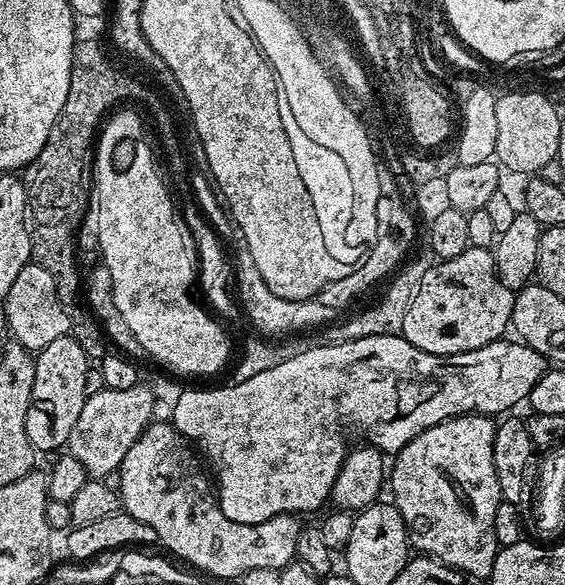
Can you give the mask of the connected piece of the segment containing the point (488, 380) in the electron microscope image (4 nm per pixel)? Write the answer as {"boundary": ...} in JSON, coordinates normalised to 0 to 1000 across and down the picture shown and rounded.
{"boundary":[[[713,573],[703,574],[655,574],[630,581],[607,581],[600,588],[559,588],[556,595],[542,595],[533,605],[512,612],[512,619],[497,619],[497,626],[483,626],[464,639],[448,639],[448,646],[434,646],[434,653],[404,655],[404,663],[338,663],[324,670],[310,684],[303,697],[301,723],[308,725],[331,752],[349,761],[354,774],[366,773],[370,785],[381,791],[381,807],[388,812],[384,821],[384,853],[388,868],[405,885],[421,896],[460,896],[485,882],[512,882],[558,875],[572,860],[588,853],[593,838],[593,819],[604,803],[607,786],[618,771],[618,757],[607,747],[612,732],[623,732],[635,745],[644,745],[648,757],[658,766],[669,766],[680,776],[697,776],[710,771],[720,757],[738,742],[756,732],[773,728],[784,718],[796,718],[802,711],[825,711],[828,708],[897,708],[910,691],[924,692],[933,682],[936,667],[959,646],[965,634],[965,617],[958,605],[950,605],[935,588],[913,585],[910,579],[885,578],[851,591],[844,598],[830,598],[800,609],[775,609],[759,605],[752,598],[738,598]]]}

